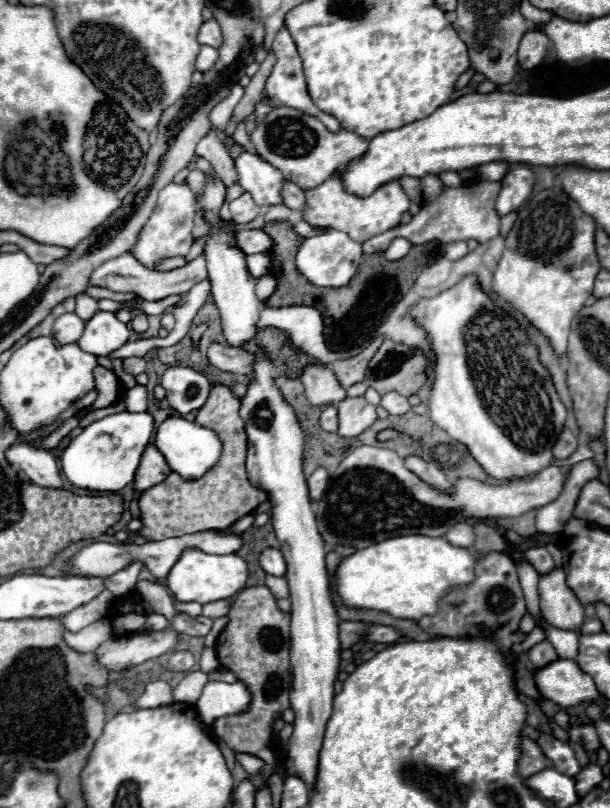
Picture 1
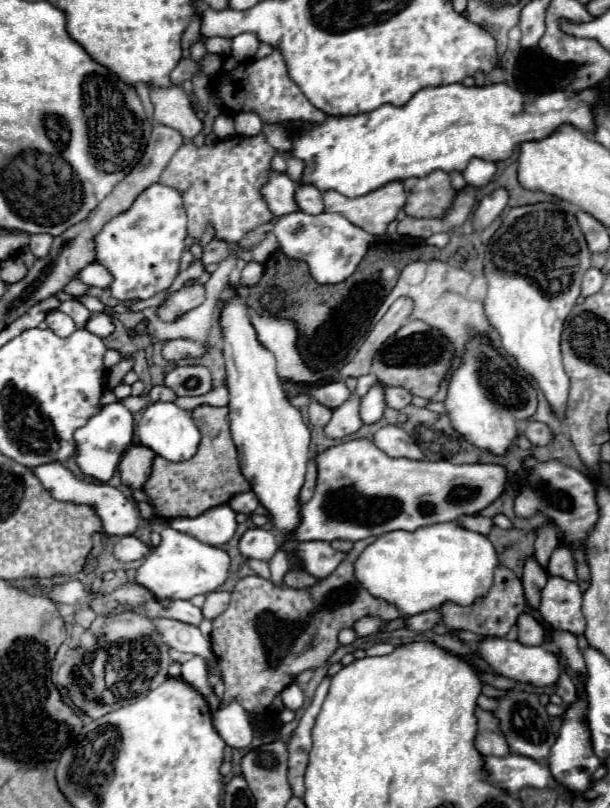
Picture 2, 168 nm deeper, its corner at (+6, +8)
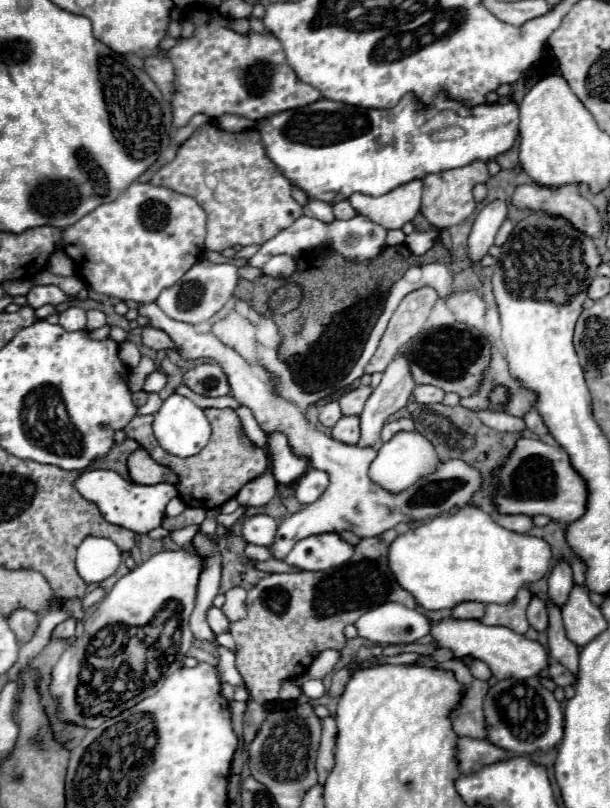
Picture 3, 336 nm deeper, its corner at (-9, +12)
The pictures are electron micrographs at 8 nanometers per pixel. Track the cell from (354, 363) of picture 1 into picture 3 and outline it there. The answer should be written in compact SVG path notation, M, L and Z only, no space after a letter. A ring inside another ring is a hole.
M424 286L410 292L400 302L394 316L390 318L388 330L382 336L374 358L366 366L368 374L384 372L384 368L392 362L392 358L396 358L396 354L404 348L404 344L408 344L408 340L412 340L424 328L436 300L438 300L436 290Z

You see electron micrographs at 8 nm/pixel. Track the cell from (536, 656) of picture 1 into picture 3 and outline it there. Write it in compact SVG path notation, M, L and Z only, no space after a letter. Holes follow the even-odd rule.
M532 596L530 604L528 604L528 622L532 628L536 628L538 632L548 628L548 612L546 612L546 602L538 596Z

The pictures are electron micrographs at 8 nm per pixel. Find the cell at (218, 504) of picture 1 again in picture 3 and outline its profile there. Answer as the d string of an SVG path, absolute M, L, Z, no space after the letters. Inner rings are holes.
M206 408L204 414L212 424L212 438L202 452L198 452L196 456L190 456L190 458L172 456L156 442L154 434L152 434L152 420L154 420L152 414L150 416L134 416L132 422L124 428L124 432L128 438L136 440L158 464L168 466L170 470L174 470L178 474L178 478L180 478L178 492L186 506L198 506L198 508L208 510L208 508L222 506L226 500L236 496L244 484L258 478L268 466L268 456L264 454L262 448L258 448L256 444L252 444L246 438L242 422L234 410Z

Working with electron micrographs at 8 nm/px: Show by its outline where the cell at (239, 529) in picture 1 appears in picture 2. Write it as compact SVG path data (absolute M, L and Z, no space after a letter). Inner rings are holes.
M229 504L209 508L205 514L195 516L195 518L173 518L173 520L169 520L169 524L175 530L185 532L211 546L229 542L237 530L235 512L231 510Z

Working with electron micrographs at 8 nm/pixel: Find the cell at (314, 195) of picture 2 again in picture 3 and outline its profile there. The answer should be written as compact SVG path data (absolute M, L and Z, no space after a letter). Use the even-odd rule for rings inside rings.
M342 200L342 202L334 204L332 208L334 208L334 214L338 220L350 220L352 216L356 216L356 210L350 206L348 200Z

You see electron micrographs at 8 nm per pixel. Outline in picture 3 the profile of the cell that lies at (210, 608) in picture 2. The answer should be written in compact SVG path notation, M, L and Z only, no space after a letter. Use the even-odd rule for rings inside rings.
M230 588L226 592L226 602L222 606L222 612L232 622L242 620L246 616L246 590L244 588Z

